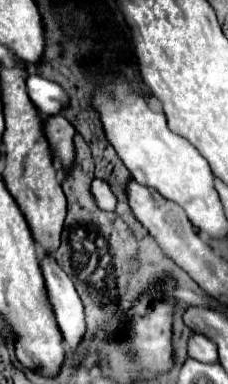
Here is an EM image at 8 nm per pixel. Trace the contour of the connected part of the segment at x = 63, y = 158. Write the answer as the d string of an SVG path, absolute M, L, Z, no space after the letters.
M53 115L45 121L45 133L49 139L51 151L59 159L61 167L63 165L69 167L75 157L75 149L73 149L75 129L73 129L73 125L63 115Z

